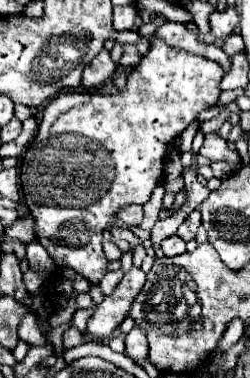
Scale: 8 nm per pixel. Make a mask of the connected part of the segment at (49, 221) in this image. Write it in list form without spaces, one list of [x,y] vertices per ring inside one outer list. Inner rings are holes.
[[[154,41],[148,55],[142,57],[142,63],[128,75],[126,89],[116,95],[66,91],[42,109],[38,133],[22,159],[20,181],[26,205],[36,221],[36,239],[58,265],[72,267],[90,283],[98,283],[100,277],[104,277],[108,267],[108,259],[102,251],[104,229],[120,205],[144,205],[150,201],[152,189],[162,183],[168,143],[178,137],[200,111],[216,105],[222,77],[224,69],[216,61],[192,53],[178,53],[162,41]]]

